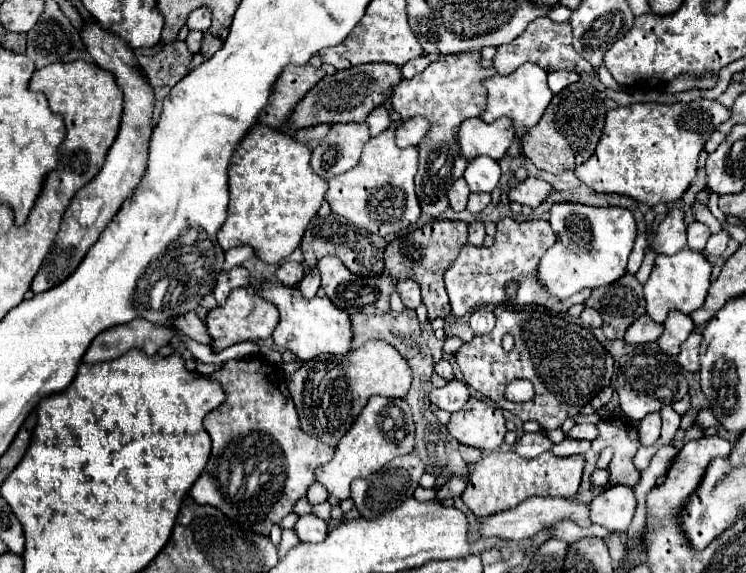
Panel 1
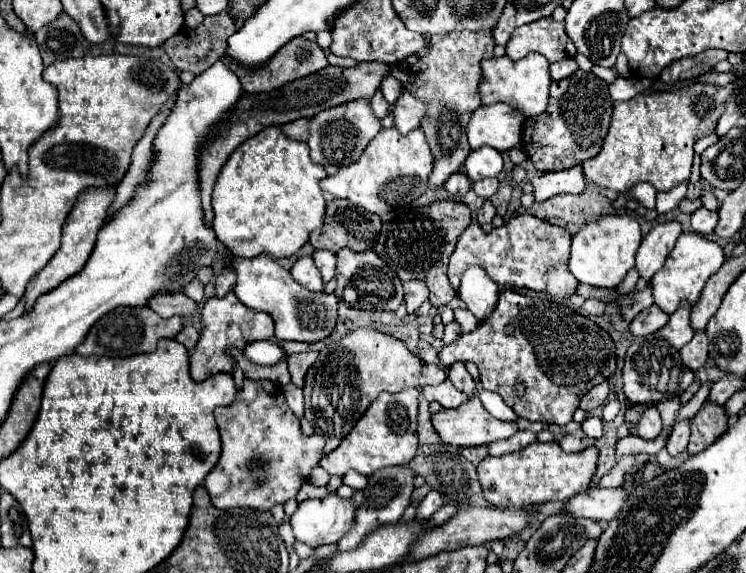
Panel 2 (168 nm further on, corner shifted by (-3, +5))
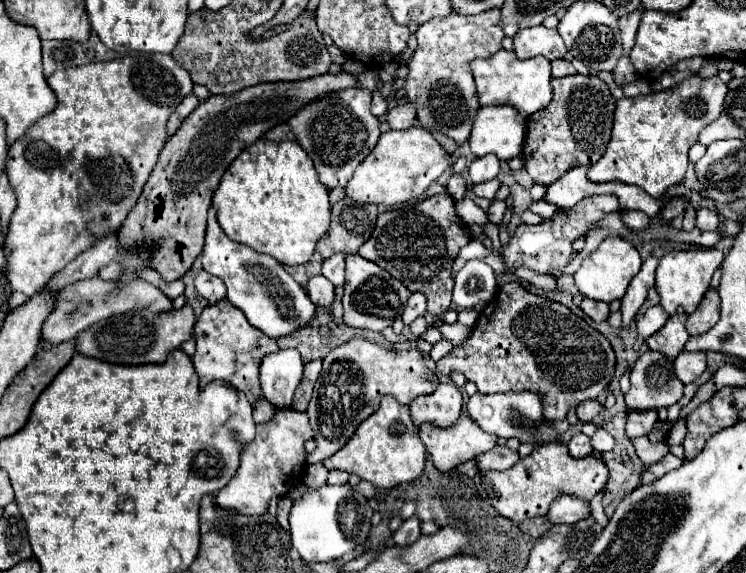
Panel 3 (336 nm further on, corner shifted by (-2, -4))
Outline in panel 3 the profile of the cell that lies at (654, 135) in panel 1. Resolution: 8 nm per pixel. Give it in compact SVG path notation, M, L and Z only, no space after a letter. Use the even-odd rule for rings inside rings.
M692 74L670 90L618 100L610 144L602 160L590 166L588 178L592 182L620 180L660 198L670 186L682 182L688 166L688 148L698 142L698 132L720 116L726 92L728 88L718 76L700 78Z

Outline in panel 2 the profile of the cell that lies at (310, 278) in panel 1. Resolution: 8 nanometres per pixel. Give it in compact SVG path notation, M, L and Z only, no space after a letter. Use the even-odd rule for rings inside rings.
M321 249L321 251L315 251L311 257L313 257L313 261L315 261L317 269L321 271L323 283L331 281L331 279L333 279L333 275L335 275L335 253Z

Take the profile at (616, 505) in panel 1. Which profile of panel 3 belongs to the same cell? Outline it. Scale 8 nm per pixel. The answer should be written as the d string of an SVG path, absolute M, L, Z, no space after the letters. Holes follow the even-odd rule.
M574 496L556 498L546 514L552 524L574 524L586 516L590 516L590 504Z

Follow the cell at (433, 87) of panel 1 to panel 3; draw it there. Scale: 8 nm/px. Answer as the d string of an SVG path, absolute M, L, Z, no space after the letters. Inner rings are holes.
M492 8L476 16L450 14L444 20L428 20L416 32L418 48L408 60L406 96L414 102L418 122L428 130L438 130L458 144L470 138L474 116L480 108L476 98L476 86L470 72L470 62L476 56L492 56L502 46L504 32L500 28L500 10Z

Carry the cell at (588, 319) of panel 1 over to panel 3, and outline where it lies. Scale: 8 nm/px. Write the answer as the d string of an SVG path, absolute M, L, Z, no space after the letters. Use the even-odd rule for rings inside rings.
M584 298L580 308L594 320L594 322L604 322L610 314L608 310L608 304L606 302L596 302L596 300L590 300L590 298Z

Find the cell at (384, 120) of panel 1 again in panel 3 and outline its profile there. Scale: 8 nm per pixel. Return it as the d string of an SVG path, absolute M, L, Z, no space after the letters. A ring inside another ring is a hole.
M376 88L376 90L374 90L374 98L372 98L372 114L374 114L374 116L382 116L382 114L386 114L386 110L388 110L388 102L386 102L386 98L380 94L380 90Z

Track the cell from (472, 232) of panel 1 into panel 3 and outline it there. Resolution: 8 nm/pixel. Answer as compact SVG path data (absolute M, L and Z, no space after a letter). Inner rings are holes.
M492 200L490 208L488 208L488 220L494 222L494 224L500 224L502 216L506 212L506 202L498 202L498 200Z

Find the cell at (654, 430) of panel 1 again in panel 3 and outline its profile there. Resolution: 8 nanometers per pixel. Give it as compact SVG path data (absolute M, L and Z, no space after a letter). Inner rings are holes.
M648 410L648 412L628 412L626 416L626 434L630 438L636 438L636 436L646 436L654 422L658 420L658 414L656 410Z

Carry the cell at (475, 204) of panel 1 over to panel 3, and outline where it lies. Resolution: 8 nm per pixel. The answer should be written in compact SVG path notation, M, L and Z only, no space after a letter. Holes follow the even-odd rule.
M492 178L490 182L484 182L484 184L474 184L474 192L476 192L480 198L486 198L486 200L492 200L498 188L500 188L498 178Z

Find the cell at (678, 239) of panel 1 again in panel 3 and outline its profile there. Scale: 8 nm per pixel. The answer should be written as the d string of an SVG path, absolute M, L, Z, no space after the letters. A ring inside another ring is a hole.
M648 256L642 262L640 272L632 278L626 296L622 298L622 328L628 328L634 320L636 320L636 312L640 310L640 306L646 300L648 290L654 286L654 274L656 274L656 266L658 266L658 258Z

